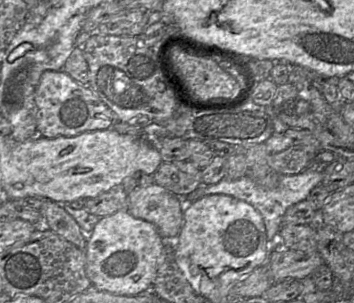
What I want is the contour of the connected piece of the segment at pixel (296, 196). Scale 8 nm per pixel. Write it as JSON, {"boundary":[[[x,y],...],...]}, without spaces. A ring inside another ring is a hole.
{"boundary":[[[303,171],[300,174],[280,175],[279,183],[277,187],[273,189],[261,187],[248,176],[244,176],[236,180],[228,180],[223,178],[218,183],[213,185],[201,184],[196,190],[187,196],[178,197],[184,200],[184,205],[210,194],[226,194],[239,200],[246,201],[257,209],[262,215],[268,241],[272,240],[276,242],[276,245],[278,245],[278,232],[283,224],[283,218],[287,209],[290,206],[306,200],[313,188],[322,183],[323,178],[324,172],[322,171]]]}

